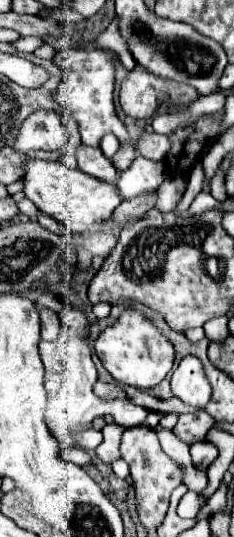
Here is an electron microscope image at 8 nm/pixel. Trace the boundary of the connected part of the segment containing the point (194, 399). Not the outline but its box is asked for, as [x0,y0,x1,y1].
[171,356,211,406]

